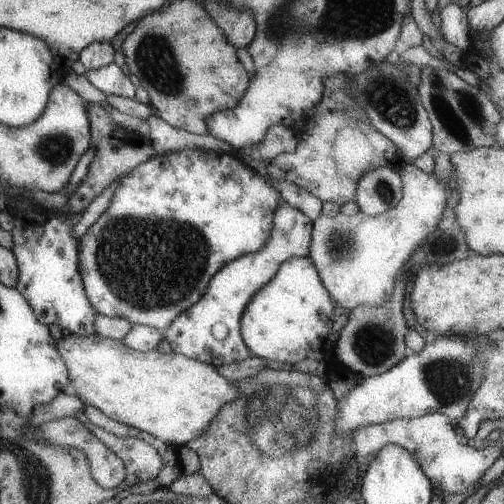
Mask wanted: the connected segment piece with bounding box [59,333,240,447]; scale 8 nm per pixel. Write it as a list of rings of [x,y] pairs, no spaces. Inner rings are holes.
[[[71,333],[59,341],[59,349],[70,369],[71,384],[77,388],[80,398],[87,404],[103,410],[110,418],[151,434],[161,441],[178,447],[194,440],[216,418],[221,408],[240,396],[240,391],[221,374],[217,367],[176,353],[139,351],[124,341],[101,338],[100,335]]]

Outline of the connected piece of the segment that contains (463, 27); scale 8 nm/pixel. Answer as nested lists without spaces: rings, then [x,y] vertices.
[[[448,3],[440,9],[439,15],[441,20],[439,30],[445,40],[452,46],[458,46],[462,52],[473,45],[467,13],[460,5]]]

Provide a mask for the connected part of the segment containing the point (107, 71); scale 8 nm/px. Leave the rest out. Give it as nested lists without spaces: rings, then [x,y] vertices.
[[[113,62],[96,70],[88,70],[88,79],[105,94],[115,94],[134,98],[137,84],[124,66]]]

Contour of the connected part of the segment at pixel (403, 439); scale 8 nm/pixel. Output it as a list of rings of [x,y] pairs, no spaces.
[[[430,413],[413,419],[394,419],[358,427],[353,435],[357,444],[355,459],[360,465],[360,472],[368,468],[370,461],[373,461],[384,445],[394,443],[404,447],[415,458],[415,461],[422,466],[422,470],[430,475],[434,489],[442,494],[460,494],[472,489],[484,476],[484,472],[494,464],[494,460],[500,456],[501,442],[494,434],[481,445],[471,447],[461,444],[455,439],[455,426],[450,417],[440,413]]]

